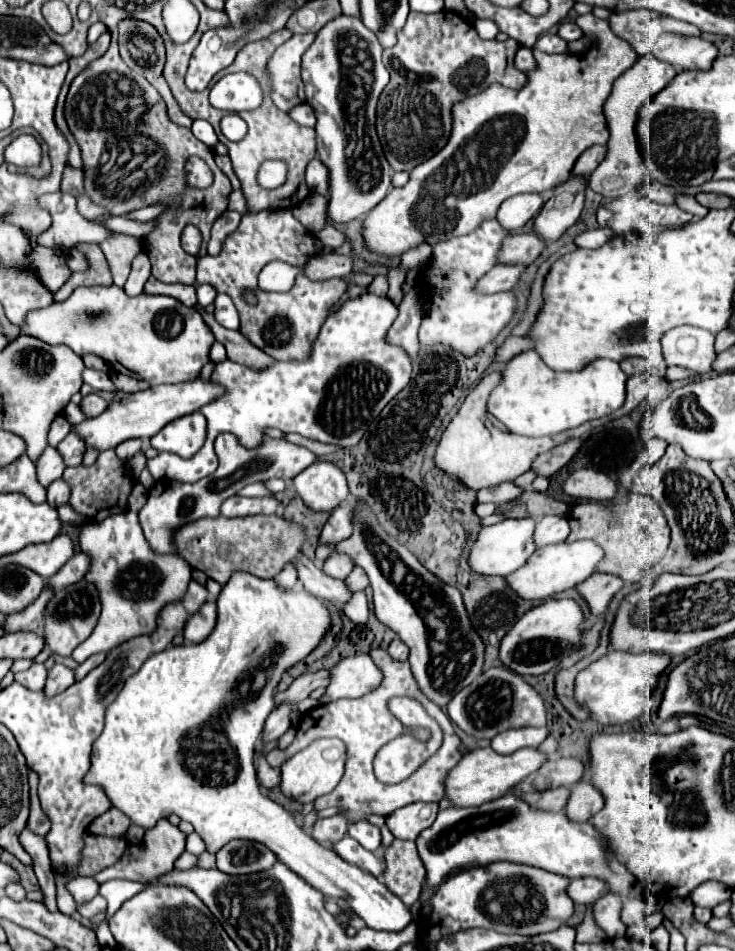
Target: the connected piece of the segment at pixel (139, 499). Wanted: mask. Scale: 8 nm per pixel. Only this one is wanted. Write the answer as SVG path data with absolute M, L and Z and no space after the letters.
M135 484L129 494L129 508L133 512L139 512L145 502L147 502L147 488L143 488L141 484Z

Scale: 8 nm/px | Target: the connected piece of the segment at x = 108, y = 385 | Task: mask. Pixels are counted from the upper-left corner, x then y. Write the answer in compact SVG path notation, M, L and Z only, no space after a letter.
M85 368L83 370L83 382L87 382L93 390L105 390L105 392L107 390L115 390L111 378L105 372L101 372L101 370L89 370L89 368Z

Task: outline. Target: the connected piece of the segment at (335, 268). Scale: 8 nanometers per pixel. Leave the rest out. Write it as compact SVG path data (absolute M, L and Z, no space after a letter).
M329 252L325 256L313 256L313 262L305 266L305 274L309 278L333 278L347 276L353 270L353 258L337 252Z

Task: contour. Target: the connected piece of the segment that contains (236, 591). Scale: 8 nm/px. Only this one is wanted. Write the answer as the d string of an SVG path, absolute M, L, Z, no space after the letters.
M235 572L217 598L217 624L213 632L199 644L169 646L153 654L107 706L105 728L93 744L91 768L85 782L103 786L111 804L127 814L135 826L145 830L153 828L159 818L177 814L193 824L209 852L221 850L221 846L235 838L261 842L273 850L279 862L313 888L329 898L345 898L351 910L365 920L369 928L399 932L411 922L409 908L375 876L347 864L333 850L305 834L283 806L263 796L255 778L255 744L261 738L265 718L275 708L275 688L291 666L305 660L321 644L331 626L331 612L313 594L283 590L275 580Z

